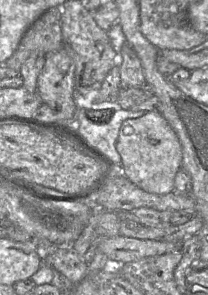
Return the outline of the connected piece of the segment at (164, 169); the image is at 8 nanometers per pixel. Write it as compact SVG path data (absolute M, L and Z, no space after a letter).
M146 112L139 118L123 121L116 150L121 157L123 175L135 186L159 195L174 191L174 179L182 164L182 149L176 133L160 112Z

